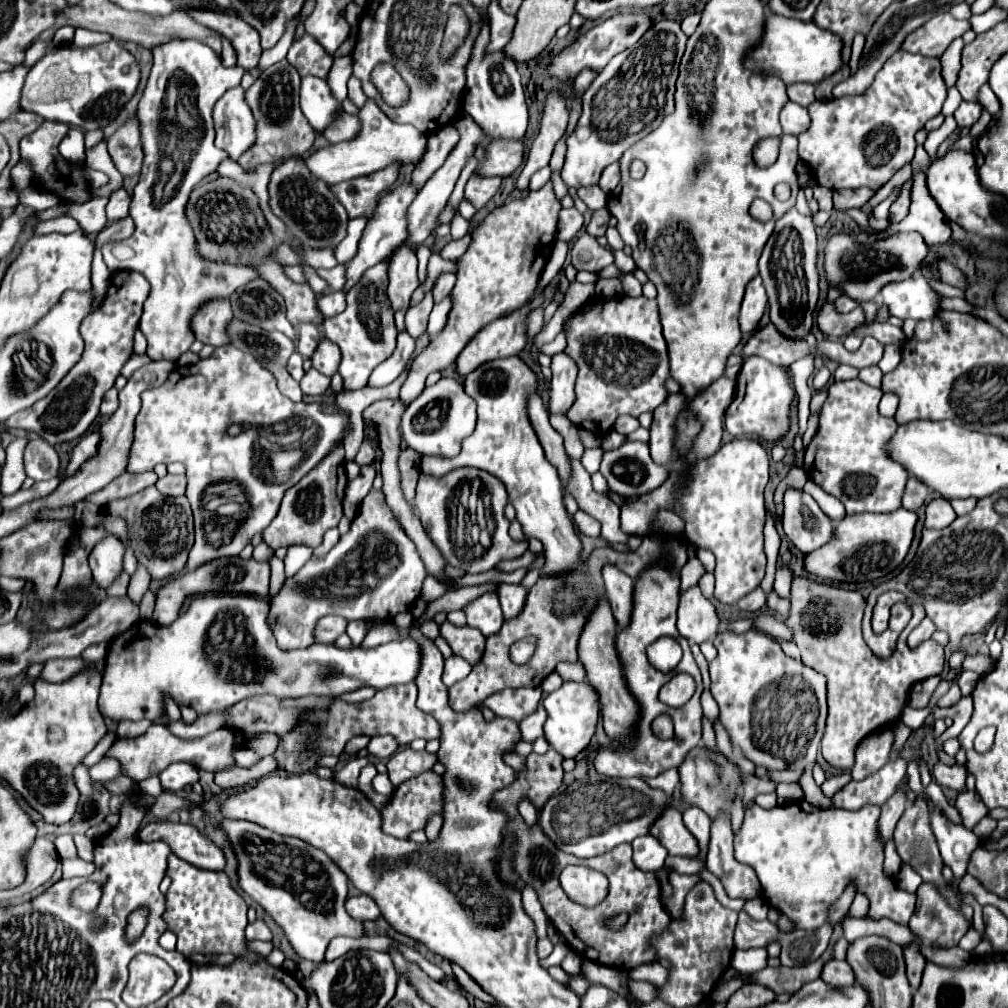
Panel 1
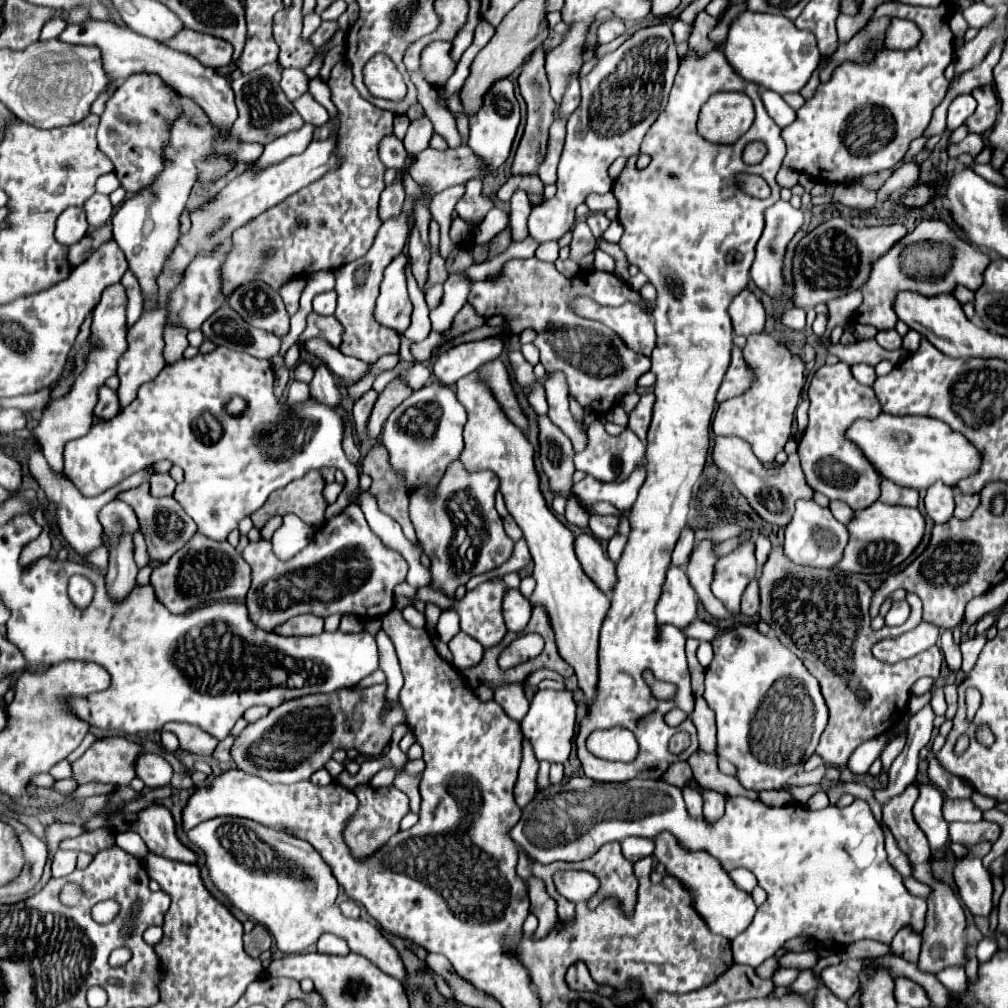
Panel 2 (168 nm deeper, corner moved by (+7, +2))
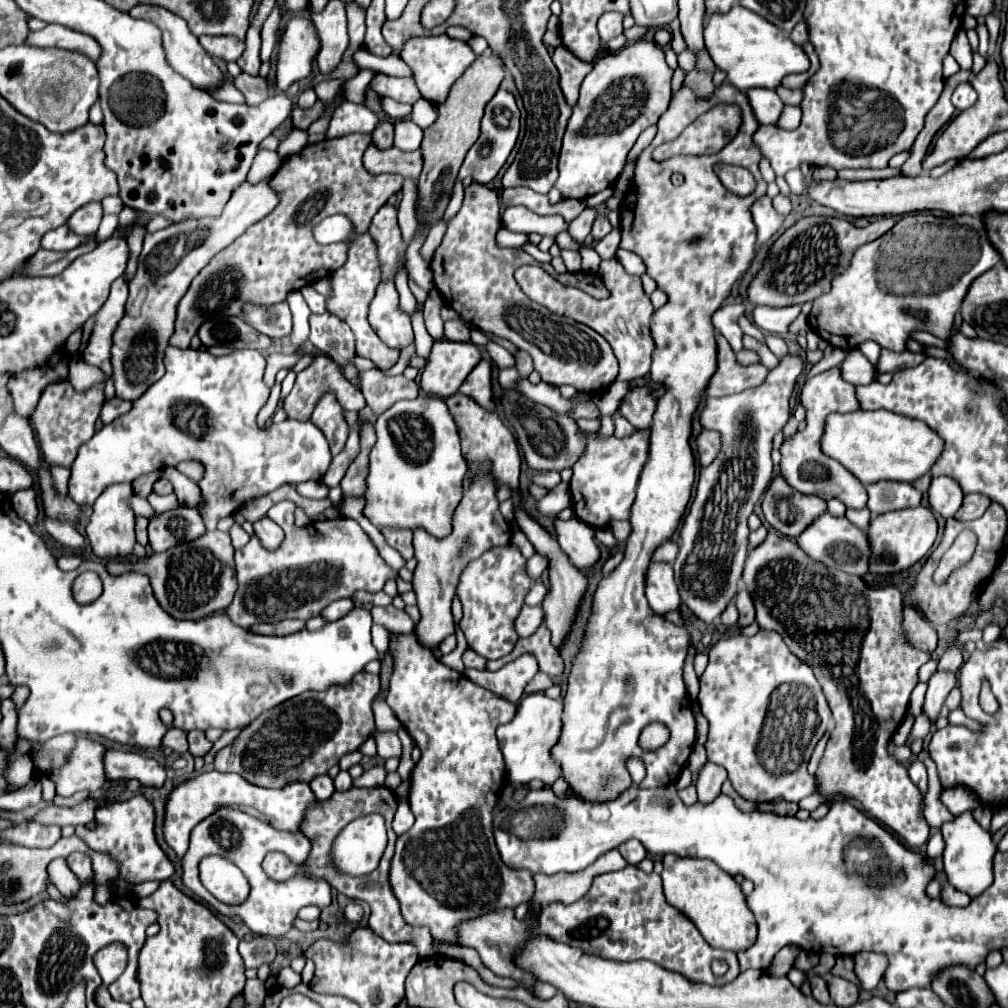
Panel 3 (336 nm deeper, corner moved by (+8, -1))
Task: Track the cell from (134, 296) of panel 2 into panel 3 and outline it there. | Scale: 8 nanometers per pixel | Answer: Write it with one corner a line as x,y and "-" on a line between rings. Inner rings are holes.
134,226
130,236
128,236
128,246
130,246
130,262
128,262
128,268
124,272
126,276
126,282
130,282
130,278
134,278
134,270
138,270
138,254
142,252
142,240
144,240
144,234
146,230
140,228
140,226

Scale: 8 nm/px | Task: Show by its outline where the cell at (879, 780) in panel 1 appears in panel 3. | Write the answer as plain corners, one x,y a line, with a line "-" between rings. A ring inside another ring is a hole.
920,714
920,716
916,716
916,720
914,720
914,726
912,726
912,732
910,732
910,736
908,736
908,746
914,742
914,740
924,740
926,736
928,736
928,732
930,732
930,722
924,718
924,714

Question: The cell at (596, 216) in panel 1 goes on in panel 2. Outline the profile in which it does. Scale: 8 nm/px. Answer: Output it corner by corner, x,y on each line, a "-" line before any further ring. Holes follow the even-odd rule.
591,213
591,215
587,217
587,223
589,223
595,239
599,239
599,237
605,233
605,229
609,227
609,219
607,219
603,213

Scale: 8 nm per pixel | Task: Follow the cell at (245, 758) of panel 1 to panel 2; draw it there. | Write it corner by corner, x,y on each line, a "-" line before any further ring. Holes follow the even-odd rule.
169,722
164,725
163,731
173,731
179,737
181,749
195,753
195,755
203,755
203,757
211,757
217,741
207,735
205,731
201,731
199,727
187,725
187,723

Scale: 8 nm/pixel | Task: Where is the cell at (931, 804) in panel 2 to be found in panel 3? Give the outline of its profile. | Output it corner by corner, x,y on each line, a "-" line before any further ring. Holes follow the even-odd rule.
914,760
912,766
910,766
910,770
908,770
908,774
910,774
910,780
918,786
918,790
924,796
926,794
926,786
928,786
928,774
926,774
924,764
920,760

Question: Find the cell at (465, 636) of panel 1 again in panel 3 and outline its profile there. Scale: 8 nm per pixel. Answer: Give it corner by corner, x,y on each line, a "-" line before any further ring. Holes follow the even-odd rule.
470,648
464,652
462,660
464,660
464,666
466,666
466,668
476,668
476,670
484,670
484,664
486,664
486,658
478,656
478,654
476,654
474,650
470,650

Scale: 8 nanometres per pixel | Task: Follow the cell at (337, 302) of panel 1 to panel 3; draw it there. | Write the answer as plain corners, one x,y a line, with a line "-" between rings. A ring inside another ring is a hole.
306,286
306,288
302,288
300,292
302,292
306,304
310,306
310,310
312,310
314,314
324,314
324,312
326,312
326,298
320,296
312,286

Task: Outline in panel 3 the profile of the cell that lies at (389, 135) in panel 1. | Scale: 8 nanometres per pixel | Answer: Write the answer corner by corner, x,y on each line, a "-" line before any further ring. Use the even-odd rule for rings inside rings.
276,172
256,184
250,184
248,180
242,182
218,218
186,218
186,222
176,222
166,230
158,230
154,234
146,232
144,248
138,258
138,272
130,282
126,314
114,332
112,378
116,384
116,396
134,402
164,376
164,348
174,332
176,308
182,294
186,294
190,282
220,250
230,246
248,226
266,218
278,206
278,192
270,186
274,174

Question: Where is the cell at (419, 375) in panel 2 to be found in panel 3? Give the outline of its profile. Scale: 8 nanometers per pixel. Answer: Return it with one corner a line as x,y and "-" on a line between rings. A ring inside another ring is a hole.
380,368
360,372
358,380
366,404
376,414
382,414
400,400
416,398
420,394
420,388
414,380
406,380
404,376
386,376

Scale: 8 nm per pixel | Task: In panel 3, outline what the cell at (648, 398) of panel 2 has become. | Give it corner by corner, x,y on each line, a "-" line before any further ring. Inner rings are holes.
634,388
626,394
618,412
636,430
646,430
646,428
650,428
654,408
656,408
656,400
650,396
650,390
648,388

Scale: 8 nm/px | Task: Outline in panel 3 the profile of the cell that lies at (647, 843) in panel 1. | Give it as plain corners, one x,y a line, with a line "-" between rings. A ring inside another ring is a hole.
630,840
630,842
624,842
618,850
628,864
640,864
646,858
646,848
642,846
642,842

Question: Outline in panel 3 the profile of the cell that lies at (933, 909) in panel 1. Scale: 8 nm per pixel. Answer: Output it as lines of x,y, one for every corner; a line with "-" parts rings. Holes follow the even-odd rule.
862,952
862,954
856,954
854,960
856,960
856,974
862,982
862,990
874,990
886,972
886,966
888,966
886,954

